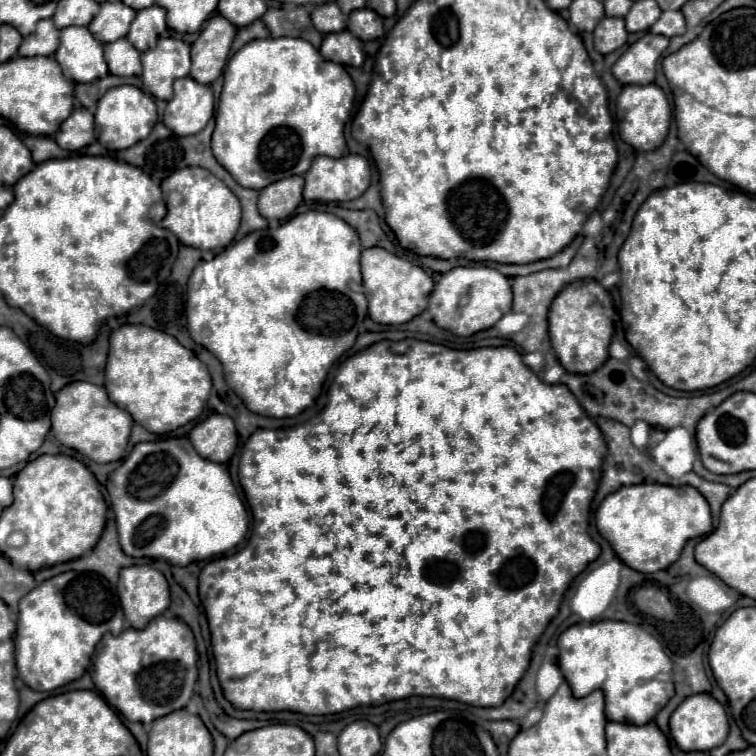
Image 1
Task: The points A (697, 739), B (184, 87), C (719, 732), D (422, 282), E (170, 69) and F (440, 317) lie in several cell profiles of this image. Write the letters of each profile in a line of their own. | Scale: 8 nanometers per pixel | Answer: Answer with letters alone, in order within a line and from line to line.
A C
B
D
E
F

